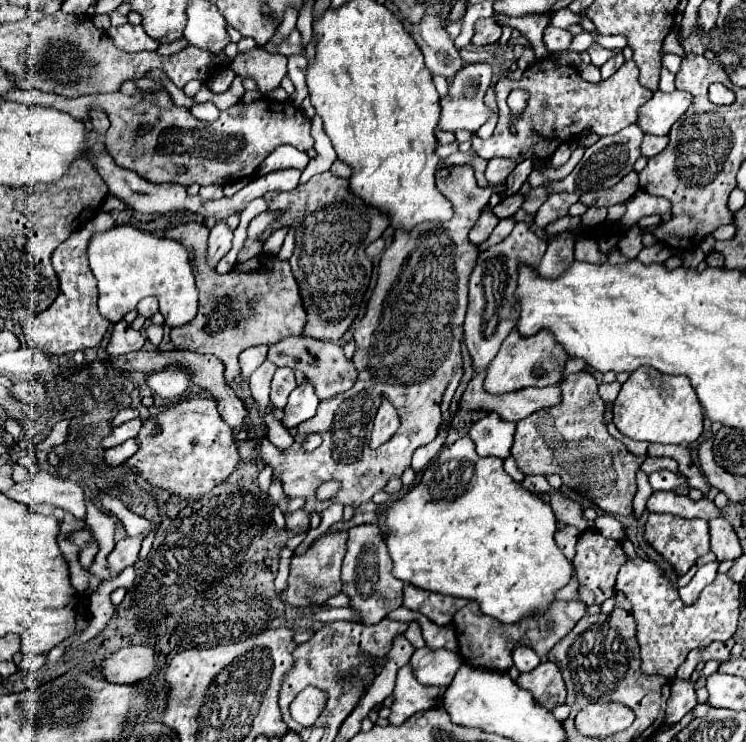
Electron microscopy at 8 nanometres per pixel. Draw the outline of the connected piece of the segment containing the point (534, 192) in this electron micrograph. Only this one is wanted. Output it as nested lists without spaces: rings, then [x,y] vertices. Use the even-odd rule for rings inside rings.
[[[533,187],[533,189],[525,195],[523,209],[525,209],[525,211],[529,211],[529,213],[533,213],[533,211],[537,211],[537,209],[539,209],[539,205],[543,205],[543,203],[545,203],[545,199],[547,199],[545,189],[541,189],[541,187]]]

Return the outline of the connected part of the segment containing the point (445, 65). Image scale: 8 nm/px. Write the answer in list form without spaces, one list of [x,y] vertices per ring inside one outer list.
[[[425,17],[425,21],[413,25],[413,39],[423,51],[429,71],[433,75],[453,79],[455,73],[463,69],[463,59],[439,21],[439,17]]]

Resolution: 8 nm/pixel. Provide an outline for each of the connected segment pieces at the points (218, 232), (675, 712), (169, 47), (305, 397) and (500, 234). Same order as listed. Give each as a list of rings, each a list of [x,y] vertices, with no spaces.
[[[217,221],[215,227],[209,233],[209,265],[215,267],[217,261],[231,249],[231,241],[233,241],[233,231],[229,229],[229,225],[225,221]]]
[[[673,681],[671,687],[671,697],[667,701],[667,713],[665,713],[665,723],[677,723],[687,711],[691,711],[697,705],[697,697],[693,691],[691,681]]]
[[[183,37],[180,40],[175,41],[173,43],[160,45],[157,49],[157,52],[159,52],[160,55],[168,56],[177,53],[187,45],[188,42]]]
[[[307,381],[303,385],[295,387],[295,391],[289,395],[287,407],[283,409],[283,413],[285,413],[281,419],[283,427],[291,429],[291,427],[297,427],[299,423],[307,421],[317,411],[317,405],[319,405],[319,399],[315,397],[315,391],[313,391],[313,387],[309,387]]]
[[[509,217],[509,219],[501,219],[499,221],[499,225],[493,229],[493,233],[491,233],[491,237],[489,237],[489,243],[487,245],[483,245],[483,247],[479,247],[481,251],[485,251],[485,247],[489,247],[489,245],[495,245],[495,243],[499,243],[499,241],[503,241],[511,231],[513,231],[513,227],[515,227],[515,219],[513,217]]]

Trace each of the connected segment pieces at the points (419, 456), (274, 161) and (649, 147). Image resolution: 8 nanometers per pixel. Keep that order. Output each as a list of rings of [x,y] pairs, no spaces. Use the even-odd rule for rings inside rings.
[[[443,429],[443,431],[439,431],[439,435],[429,443],[429,445],[425,445],[425,447],[419,447],[415,453],[413,453],[413,471],[415,473],[419,473],[433,457],[435,457],[435,453],[441,449],[441,445],[445,443],[445,435],[447,435],[447,429]]]
[[[279,146],[259,166],[258,175],[263,176],[274,170],[283,168],[296,168],[303,170],[308,164],[308,155],[293,146]]]
[[[645,135],[643,145],[641,145],[641,153],[645,157],[655,157],[657,153],[661,153],[669,143],[669,137],[657,137],[657,135]]]

